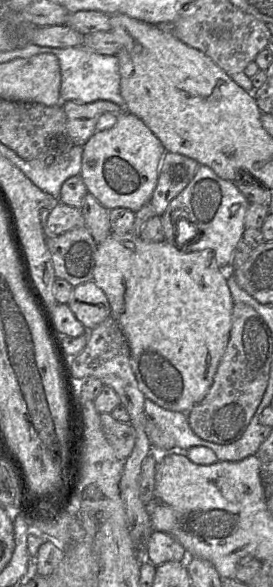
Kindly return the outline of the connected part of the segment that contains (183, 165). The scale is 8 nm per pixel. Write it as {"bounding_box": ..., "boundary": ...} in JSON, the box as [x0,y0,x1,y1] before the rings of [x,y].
{"bounding_box":[150,152,199,215],"boundary":[[[165,152],[163,155],[156,187],[150,203],[156,215],[162,215],[170,201],[192,180],[199,163],[185,155]]]}

